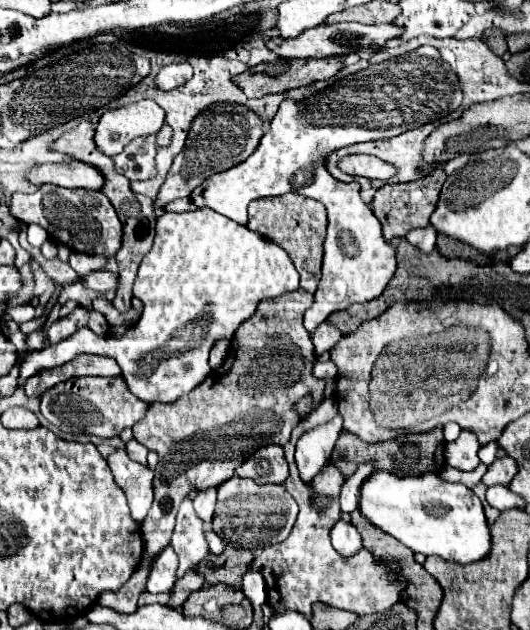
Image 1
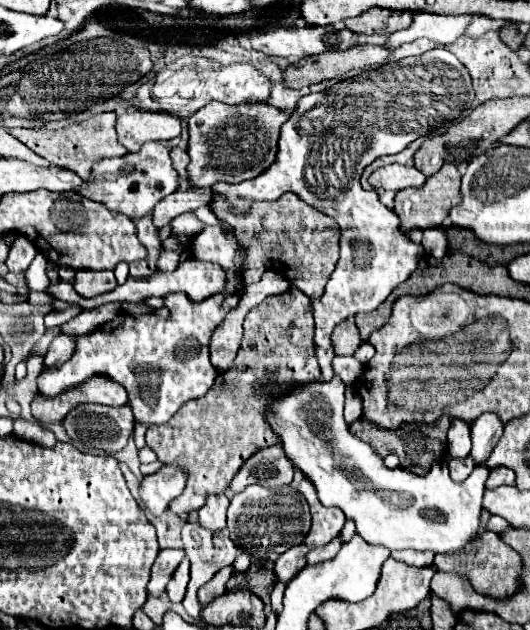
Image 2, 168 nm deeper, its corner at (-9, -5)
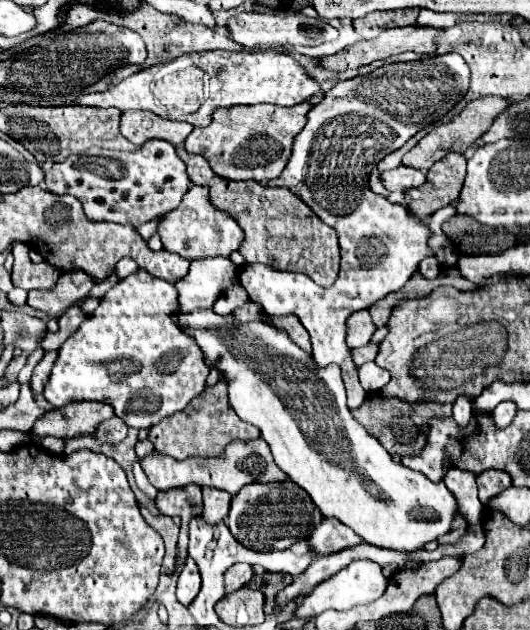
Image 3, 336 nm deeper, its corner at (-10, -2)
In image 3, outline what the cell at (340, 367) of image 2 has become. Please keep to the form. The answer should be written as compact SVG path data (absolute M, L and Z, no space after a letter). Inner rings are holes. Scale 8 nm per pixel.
M369 343L369 345L359 347L359 349L353 351L353 361L355 361L357 367L361 367L367 361L375 361L377 353L379 353L379 343Z

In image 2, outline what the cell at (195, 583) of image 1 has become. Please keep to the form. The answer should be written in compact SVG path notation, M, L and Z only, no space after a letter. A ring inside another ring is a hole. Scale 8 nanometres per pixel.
M230 566L218 570L218 572L214 574L214 578L212 578L210 582L206 582L206 584L198 590L198 602L204 606L204 604L208 604L210 600L214 600L216 596L224 594L224 592L226 592L226 582L228 582L230 576L232 576L232 568L230 568Z

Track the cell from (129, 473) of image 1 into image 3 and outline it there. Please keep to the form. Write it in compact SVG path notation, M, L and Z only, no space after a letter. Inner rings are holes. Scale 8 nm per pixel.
M261 437L251 441L231 441L223 455L219 457L189 457L185 461L177 461L169 455L161 455L153 451L151 457L141 459L141 467L145 475L149 477L149 483L159 489L167 491L173 487L185 487L185 485L209 485L215 489L225 489L227 493L235 495L243 485L249 483L271 483L271 481L285 481L285 473L275 465L269 447Z

